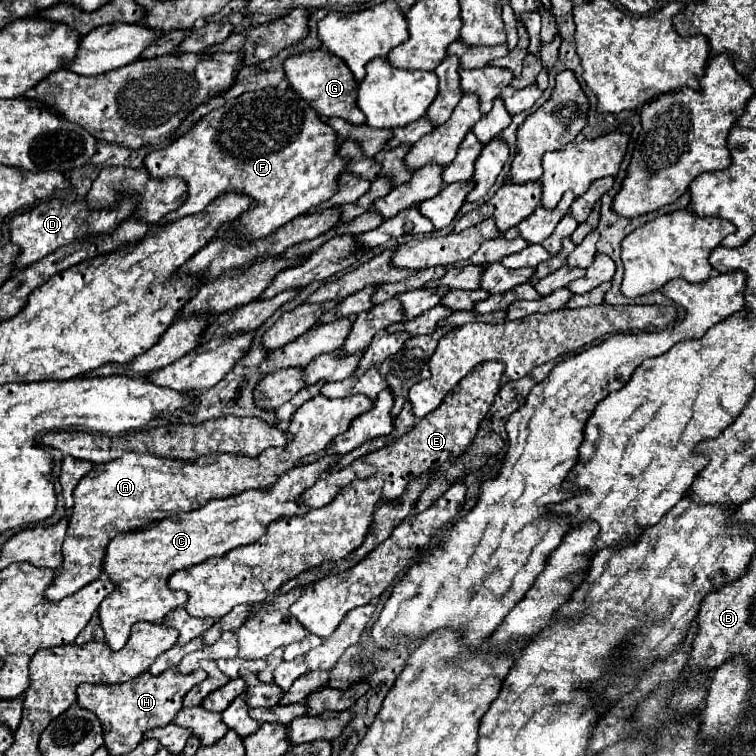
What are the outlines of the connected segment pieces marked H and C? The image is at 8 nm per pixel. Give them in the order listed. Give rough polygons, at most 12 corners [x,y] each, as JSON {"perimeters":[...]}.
{"perimeters":[[[169,667],[117,685],[83,683],[77,703],[123,755],[171,723],[203,669]],[[341,455],[299,465],[271,493],[239,493],[119,533],[99,605],[109,647],[187,603],[175,571],[301,515]]]}

